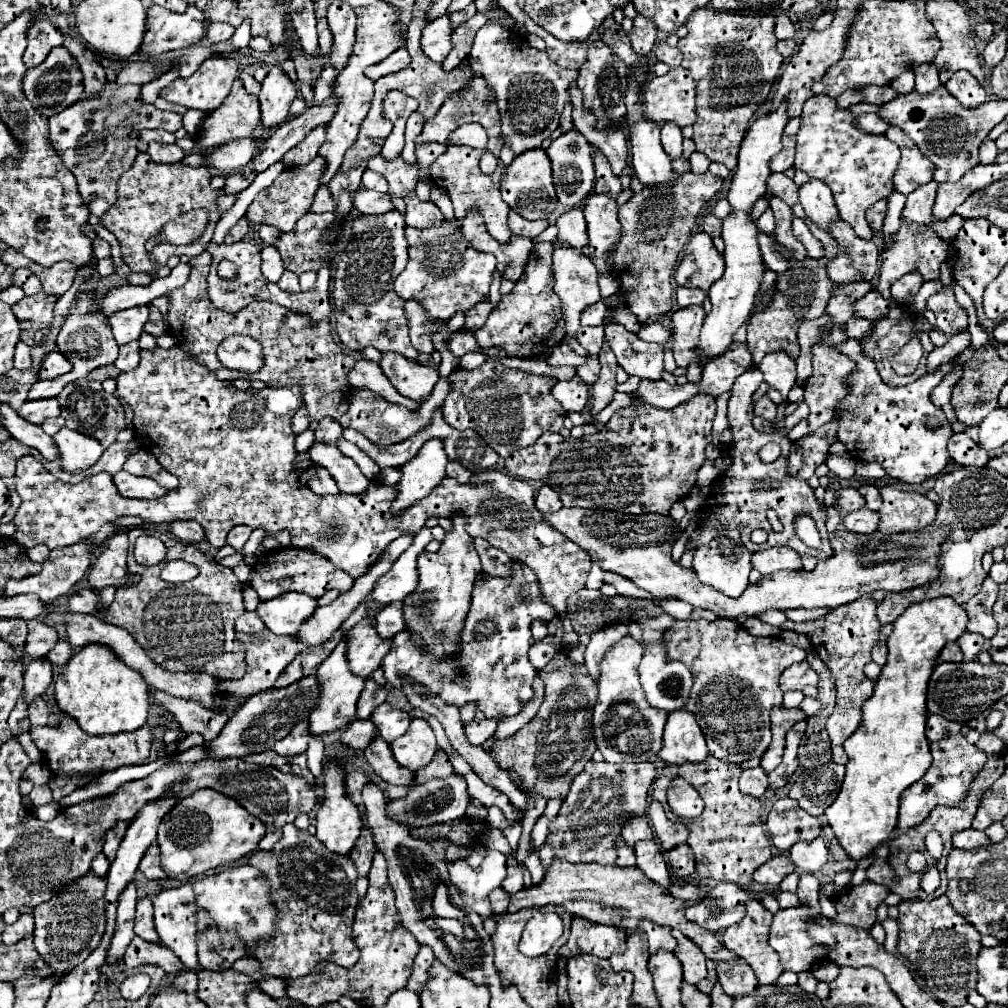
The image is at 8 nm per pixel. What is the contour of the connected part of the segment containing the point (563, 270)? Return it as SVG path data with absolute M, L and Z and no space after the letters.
M556 241L552 256L553 275L554 275L554 291L560 299L562 305L562 315L566 321L566 333L568 335L576 335L578 327L580 327L580 313L586 305L592 305L596 301L600 301L600 289L598 289L598 271L594 267L594 263L584 257L580 251L572 249L568 243L560 243Z

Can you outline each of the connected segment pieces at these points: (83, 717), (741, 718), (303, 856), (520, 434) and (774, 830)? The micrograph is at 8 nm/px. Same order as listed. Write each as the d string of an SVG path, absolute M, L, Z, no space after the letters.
M88 645L76 653L58 673L54 691L60 711L76 719L76 723L90 735L136 731L148 717L148 683L142 681L138 671L124 667L124 663L120 663L120 659L116 659L108 647Z
M706 619L678 621L676 627L670 629L666 635L670 637L668 655L678 661L684 661L692 673L694 685L686 709L694 713L706 737L710 755L732 763L744 763L752 757L760 757L772 741L770 709L782 705L782 691L778 687L778 679L782 671L788 669L792 663L804 661L806 651L794 645L786 645L778 637L754 637L740 623L730 619L720 619L716 623L710 623Z
M288 825L272 851L256 851L246 863L268 879L270 901L278 909L276 933L268 941L262 941L254 953L254 959L262 965L262 973L292 981L308 975L318 961L352 967L360 959L360 951L352 939L354 911L358 907L354 887L358 873L348 855L332 853L316 835Z
M486 359L472 371L456 367L448 377L452 387L444 399L442 415L454 429L474 429L502 459L506 459L516 449L536 443L542 433L558 433L562 429L566 413L550 393L556 381L558 379L548 375L510 369L498 359Z
M790 797L778 799L774 803L765 825L769 838L780 851L788 851L798 841L816 839L822 831L818 817L810 817Z

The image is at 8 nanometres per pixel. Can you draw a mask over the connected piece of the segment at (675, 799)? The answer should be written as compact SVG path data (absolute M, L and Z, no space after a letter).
M672 779L668 787L668 805L674 815L694 819L702 815L704 803L698 795L698 791L684 779Z

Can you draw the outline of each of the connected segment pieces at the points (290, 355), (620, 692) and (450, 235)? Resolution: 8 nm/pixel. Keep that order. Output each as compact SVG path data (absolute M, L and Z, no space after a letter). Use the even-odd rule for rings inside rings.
M204 251L198 257L190 259L190 277L188 281L170 291L170 311L168 311L168 327L170 335L178 341L178 347L196 355L200 363L204 363L218 379L234 381L234 379L260 379L270 387L286 387L298 385L302 389L302 399L310 411L312 421L320 421L324 417L334 417L336 421L348 411L350 399L350 383L348 373L354 367L354 357L346 355L332 339L328 319L320 323L312 323L312 319L304 313L290 311L278 303L270 301L252 301L242 311L228 315L214 307L208 295L208 269L212 255ZM230 335L250 335L264 345L264 367L258 373L242 373L226 369L218 357L216 347Z
M630 635L614 643L600 663L598 703L594 707L594 737L608 763L624 761L656 761L662 747L662 731L666 725L666 711L654 709L646 703L642 685L638 681L638 663L642 647Z
M444 221L434 229L406 227L406 239L410 245L410 259L394 281L394 289L404 301L418 301L430 321L448 321L452 315L466 313L488 297L492 273L496 271L496 257L476 251L464 239L456 221Z

